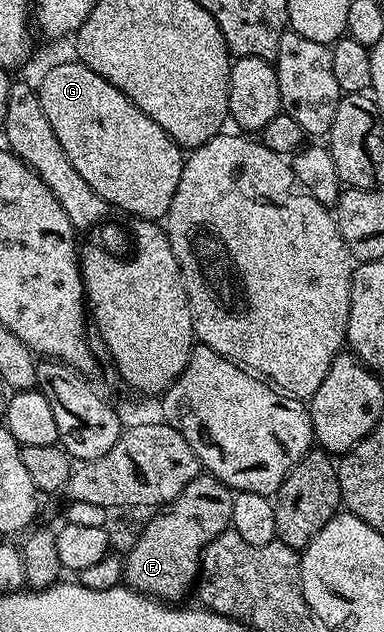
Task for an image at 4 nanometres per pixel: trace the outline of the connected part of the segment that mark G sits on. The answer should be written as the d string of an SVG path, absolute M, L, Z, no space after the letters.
M59 62L40 82L37 82L37 93L41 100L41 108L45 112L45 120L49 120L57 140L61 140L61 148L65 148L65 156L81 174L82 179L103 197L111 208L124 210L127 214L136 214L139 220L163 220L169 212L169 204L173 204L173 192L177 192L177 184L181 180L181 172L185 161L184 151L176 142L156 124L149 120L125 92L113 88L109 80L97 76L93 68L84 62Z

